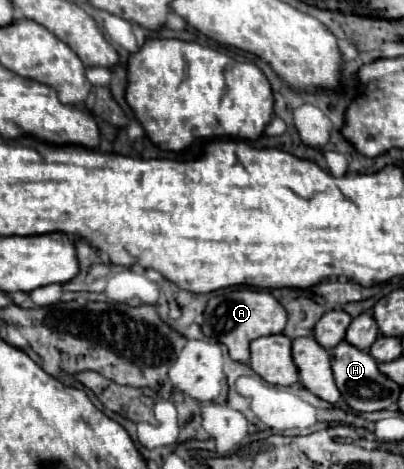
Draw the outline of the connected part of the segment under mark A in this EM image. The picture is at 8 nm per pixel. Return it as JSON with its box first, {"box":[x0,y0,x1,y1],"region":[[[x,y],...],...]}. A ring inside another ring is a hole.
{"box":[203,290,287,362],"region":[[[233,290],[219,296],[213,296],[203,312],[203,334],[225,344],[229,348],[229,356],[237,362],[249,362],[249,344],[255,338],[279,334],[287,324],[287,310],[279,304],[279,300],[269,292],[259,290]]]}

